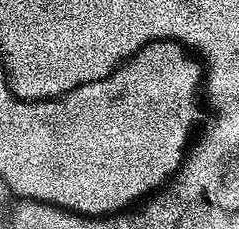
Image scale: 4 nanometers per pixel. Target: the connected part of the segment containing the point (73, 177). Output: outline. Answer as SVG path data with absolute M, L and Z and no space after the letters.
M150 42L134 57L125 59L121 66L115 68L110 82L98 82L97 85L86 86L86 89L78 90L71 98L66 98L66 102L42 102L38 109L39 120L62 122L62 138L66 138L66 158L62 158L62 166L58 166L58 170L54 170L54 186L58 186L58 194L62 194L60 202L66 202L66 206L74 206L74 210L114 210L114 206L123 204L134 206L139 200L145 199L165 186L174 177L178 167L182 165L188 153L188 147L191 145L192 135L195 133L194 121L200 118L200 114L195 109L195 101L200 96L200 87L203 82L203 63L182 43Z

